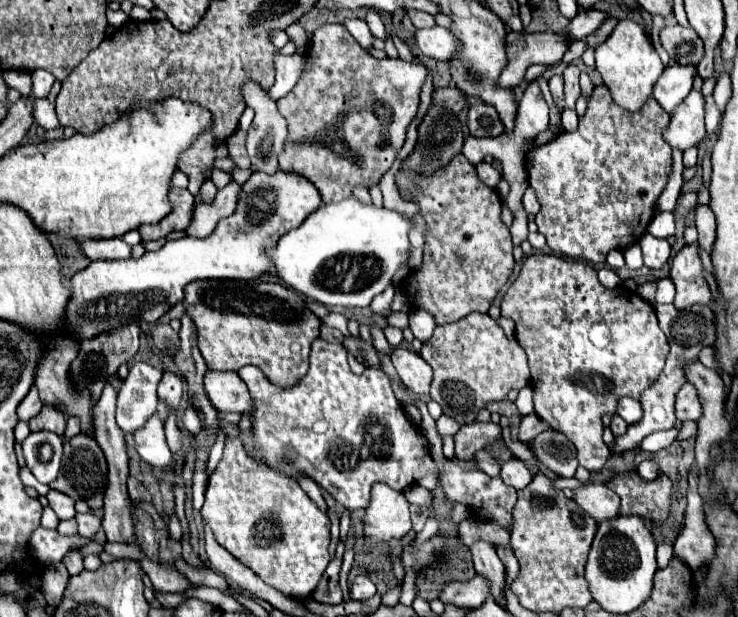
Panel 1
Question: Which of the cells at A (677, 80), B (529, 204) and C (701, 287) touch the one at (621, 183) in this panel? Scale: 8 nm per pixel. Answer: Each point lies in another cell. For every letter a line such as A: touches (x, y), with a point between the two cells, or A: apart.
A: touches (660, 105)
B: touches (537, 199)
C: apart

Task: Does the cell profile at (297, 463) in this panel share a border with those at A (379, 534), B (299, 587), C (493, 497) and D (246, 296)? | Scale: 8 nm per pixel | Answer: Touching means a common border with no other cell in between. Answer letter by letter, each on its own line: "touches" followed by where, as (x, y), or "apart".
A: touches (386, 484)
B: touches (272, 466)
C: touches (429, 450)
D: touches (276, 383)

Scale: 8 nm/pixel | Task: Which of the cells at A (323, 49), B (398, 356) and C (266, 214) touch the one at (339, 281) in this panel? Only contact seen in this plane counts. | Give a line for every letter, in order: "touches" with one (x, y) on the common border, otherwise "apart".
A: touches (338, 201)
B: apart
C: touches (284, 234)

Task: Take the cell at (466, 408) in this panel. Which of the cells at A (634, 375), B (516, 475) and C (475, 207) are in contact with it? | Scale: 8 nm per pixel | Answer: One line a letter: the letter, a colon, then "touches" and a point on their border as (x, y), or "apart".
A: touches (527, 359)
B: apart
C: touches (462, 317)

